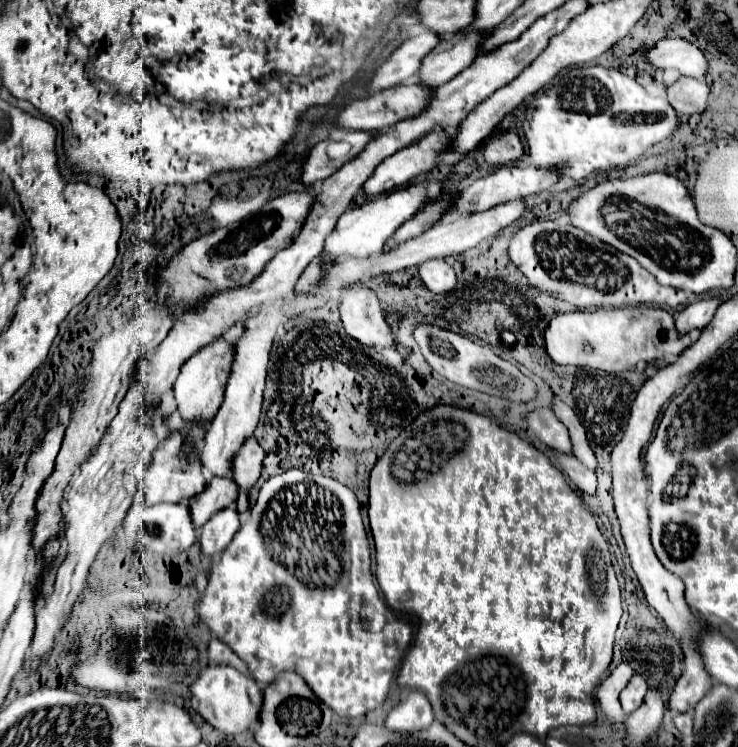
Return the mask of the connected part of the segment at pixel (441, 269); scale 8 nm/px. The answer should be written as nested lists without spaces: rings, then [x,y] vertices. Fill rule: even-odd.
[[[429,259],[417,267],[419,279],[433,293],[449,293],[457,285],[457,277],[451,265],[443,259]]]

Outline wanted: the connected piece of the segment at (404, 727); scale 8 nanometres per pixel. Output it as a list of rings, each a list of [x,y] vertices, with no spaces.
[[[413,689],[405,701],[395,705],[385,719],[385,727],[391,731],[419,731],[433,723],[433,709],[427,695]]]

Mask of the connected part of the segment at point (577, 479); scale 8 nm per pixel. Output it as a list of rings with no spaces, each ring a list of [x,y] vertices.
[[[555,453],[555,457],[557,457],[559,469],[569,475],[571,483],[579,491],[583,491],[587,495],[595,495],[597,493],[597,477],[595,477],[595,473],[589,471],[575,455],[571,457],[571,455],[565,455],[565,453]]]

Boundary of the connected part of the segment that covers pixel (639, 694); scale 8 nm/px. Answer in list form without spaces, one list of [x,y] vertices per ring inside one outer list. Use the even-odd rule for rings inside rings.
[[[635,673],[635,675],[631,677],[631,681],[627,683],[627,687],[621,691],[621,697],[619,697],[625,715],[631,715],[631,713],[643,703],[643,697],[645,697],[647,689],[649,689],[649,687],[647,687],[645,677],[639,675],[639,673]]]

